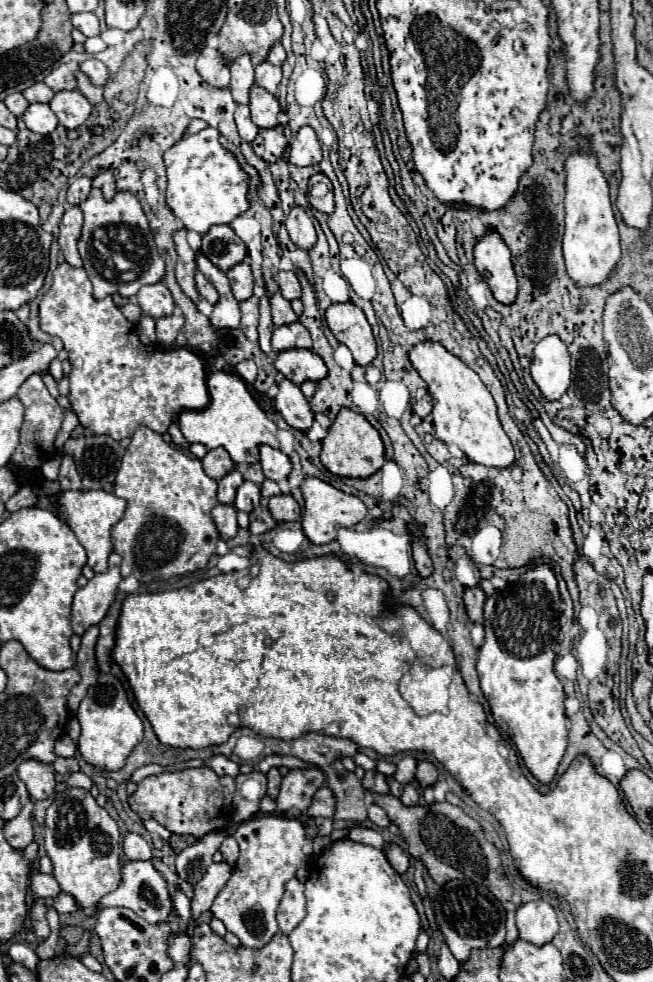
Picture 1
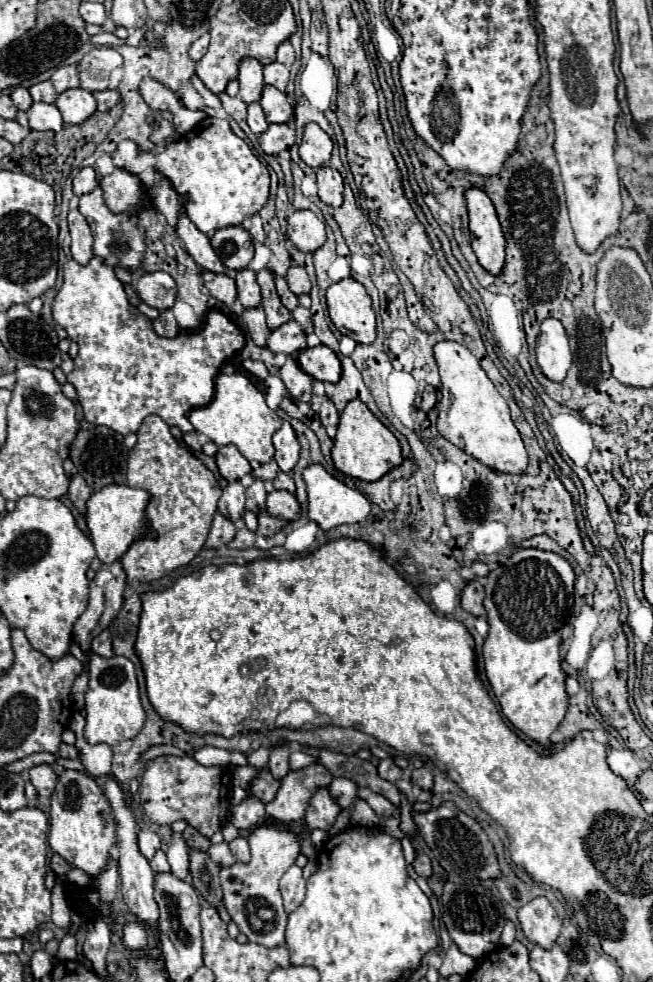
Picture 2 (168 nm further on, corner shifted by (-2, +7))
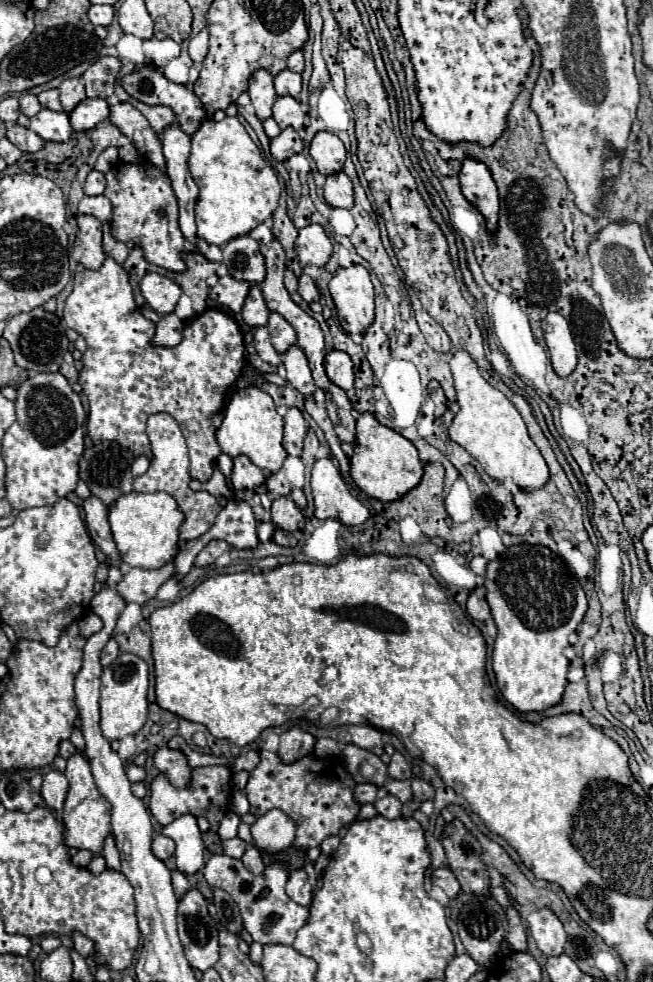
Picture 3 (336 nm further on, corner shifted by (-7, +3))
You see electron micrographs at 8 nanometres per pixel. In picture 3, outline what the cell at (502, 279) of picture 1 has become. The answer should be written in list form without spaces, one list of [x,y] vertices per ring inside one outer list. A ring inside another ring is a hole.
[[[465,158],[459,170],[459,182],[463,196],[485,216],[487,228],[495,232],[499,214],[499,194],[489,168],[475,158]]]

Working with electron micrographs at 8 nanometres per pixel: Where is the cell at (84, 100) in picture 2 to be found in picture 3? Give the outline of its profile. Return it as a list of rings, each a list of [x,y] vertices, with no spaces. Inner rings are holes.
[[[87,98],[69,114],[69,120],[75,130],[87,132],[99,122],[109,120],[109,104],[103,98]]]

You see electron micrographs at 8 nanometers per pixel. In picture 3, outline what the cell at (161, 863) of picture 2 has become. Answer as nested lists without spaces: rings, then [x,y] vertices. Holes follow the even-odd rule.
[[[173,870],[173,888],[175,888],[175,894],[181,898],[187,890],[191,890],[193,886],[189,884],[189,880],[185,878],[185,874],[183,872],[179,872],[179,870]]]

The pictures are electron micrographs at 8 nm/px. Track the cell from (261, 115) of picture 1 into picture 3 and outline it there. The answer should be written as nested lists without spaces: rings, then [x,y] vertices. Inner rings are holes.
[[[279,96],[273,106],[273,118],[279,124],[279,128],[295,128],[301,130],[305,126],[305,112],[301,110],[301,104],[293,96]]]

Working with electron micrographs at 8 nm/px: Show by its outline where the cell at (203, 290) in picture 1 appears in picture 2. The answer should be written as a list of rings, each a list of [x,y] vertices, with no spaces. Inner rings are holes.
[[[204,270],[202,278],[204,278],[204,286],[208,288],[208,292],[216,300],[224,302],[226,306],[234,304],[234,300],[236,300],[236,284],[234,284],[234,280],[230,276],[226,276],[226,274],[214,274],[214,272]]]

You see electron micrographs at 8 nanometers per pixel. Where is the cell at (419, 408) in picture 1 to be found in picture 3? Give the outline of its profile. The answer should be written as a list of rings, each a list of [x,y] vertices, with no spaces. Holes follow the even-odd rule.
[[[431,380],[429,382],[429,396],[431,396],[431,400],[435,402],[435,416],[439,418],[439,416],[443,416],[443,412],[447,410],[447,406],[445,406],[445,402],[447,402],[447,398],[445,398],[445,392],[443,392],[443,388],[439,386],[439,382],[435,382],[435,380]]]

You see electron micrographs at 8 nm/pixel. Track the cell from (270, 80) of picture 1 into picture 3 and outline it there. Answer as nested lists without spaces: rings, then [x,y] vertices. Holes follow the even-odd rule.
[[[283,70],[275,76],[275,90],[279,96],[293,96],[297,98],[301,92],[301,74]]]

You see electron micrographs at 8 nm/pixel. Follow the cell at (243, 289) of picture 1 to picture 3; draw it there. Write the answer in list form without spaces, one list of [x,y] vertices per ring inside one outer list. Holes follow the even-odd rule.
[[[251,286],[251,292],[245,300],[245,306],[243,306],[243,320],[247,326],[251,328],[259,328],[259,326],[265,326],[267,324],[267,318],[269,318],[269,308],[263,300],[263,294],[261,294],[261,288],[259,286]]]

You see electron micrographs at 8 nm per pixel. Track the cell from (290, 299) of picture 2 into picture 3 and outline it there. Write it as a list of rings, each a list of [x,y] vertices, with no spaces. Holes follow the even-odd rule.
[[[287,270],[287,272],[285,272],[285,288],[289,290],[291,298],[293,298],[297,304],[301,304],[301,296],[299,296],[299,292],[297,292],[297,276],[293,274],[293,270]]]

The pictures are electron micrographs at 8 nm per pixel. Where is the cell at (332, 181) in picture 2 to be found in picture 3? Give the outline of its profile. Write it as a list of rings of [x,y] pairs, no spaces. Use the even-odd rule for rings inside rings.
[[[345,172],[327,176],[323,186],[325,200],[335,208],[353,208],[353,184]]]

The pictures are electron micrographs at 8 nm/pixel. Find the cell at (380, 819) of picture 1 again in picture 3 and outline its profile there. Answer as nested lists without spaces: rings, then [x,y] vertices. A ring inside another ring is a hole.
[[[385,794],[385,796],[381,796],[375,804],[373,804],[375,808],[377,808],[377,812],[381,814],[381,816],[385,816],[385,818],[399,818],[401,816],[401,802],[395,798],[395,796],[391,796],[391,794]]]

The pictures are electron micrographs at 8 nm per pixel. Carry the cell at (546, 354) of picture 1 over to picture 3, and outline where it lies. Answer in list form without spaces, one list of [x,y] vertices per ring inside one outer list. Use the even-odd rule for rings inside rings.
[[[549,312],[543,318],[541,328],[545,332],[545,342],[551,354],[553,370],[563,378],[569,376],[577,366],[577,350],[567,320],[559,312]]]

